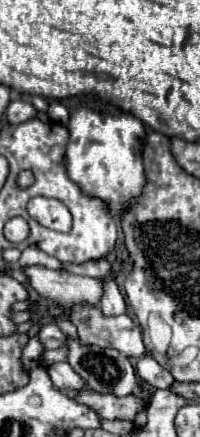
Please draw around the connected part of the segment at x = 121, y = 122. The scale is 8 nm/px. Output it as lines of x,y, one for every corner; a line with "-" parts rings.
79,104
69,118
67,172
83,192
101,198
109,210
127,210
127,200
141,194
145,184
143,174
143,124
127,112
101,112

